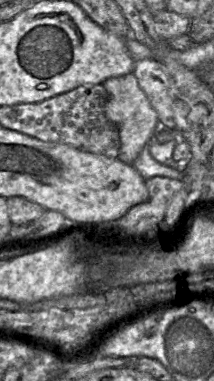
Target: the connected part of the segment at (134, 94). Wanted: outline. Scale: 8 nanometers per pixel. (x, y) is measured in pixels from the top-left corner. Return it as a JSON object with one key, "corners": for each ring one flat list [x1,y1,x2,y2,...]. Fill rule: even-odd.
{"corners":[[133,72,120,77,109,78,102,85,108,93,104,108,105,115,119,131,120,150,118,159,125,164,132,165,152,137,159,122,158,115,140,88]]}

